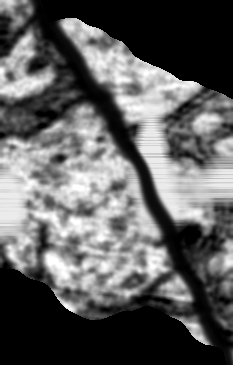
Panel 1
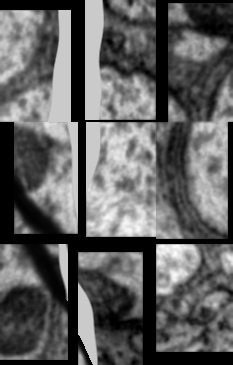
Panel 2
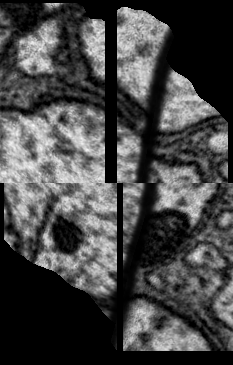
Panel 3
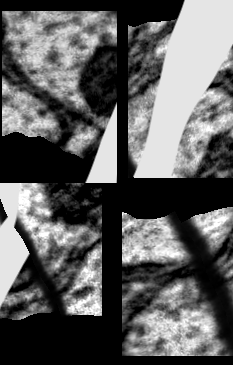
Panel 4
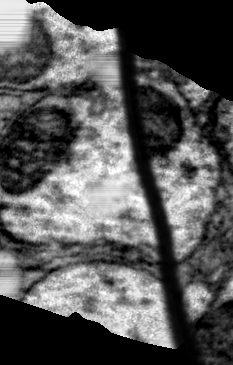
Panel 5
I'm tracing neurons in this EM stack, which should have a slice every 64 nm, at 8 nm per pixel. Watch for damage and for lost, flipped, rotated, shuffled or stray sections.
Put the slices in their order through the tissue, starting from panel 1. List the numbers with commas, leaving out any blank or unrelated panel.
1, 3, 2, 4, 5

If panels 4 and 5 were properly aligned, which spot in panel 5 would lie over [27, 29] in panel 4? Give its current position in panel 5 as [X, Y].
[188, 204]

